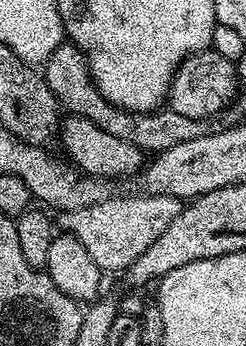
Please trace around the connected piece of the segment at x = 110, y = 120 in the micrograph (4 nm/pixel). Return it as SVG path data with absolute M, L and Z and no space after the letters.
M71 42L60 44L51 55L49 63L55 65L59 60L63 80L62 83L57 83L56 93L65 113L94 122L98 130L106 130L106 134L114 134L114 138L122 138L122 142L130 142L138 146L145 154L165 152L170 150L170 146L178 146L178 142L190 142L190 138L201 135L201 121L191 120L177 112L171 110L128 112L124 108L114 106L106 98L102 98L102 94L96 89L96 83L92 81L88 59L76 49L75 44Z

